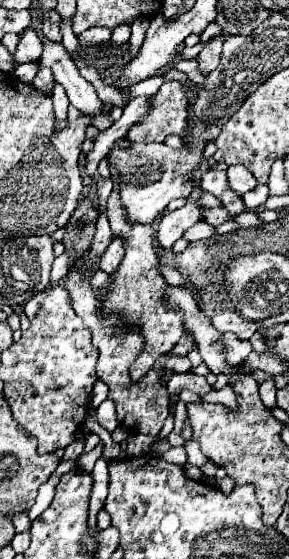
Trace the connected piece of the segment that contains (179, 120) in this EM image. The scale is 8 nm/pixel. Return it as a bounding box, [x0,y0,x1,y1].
[128,80,190,142]

